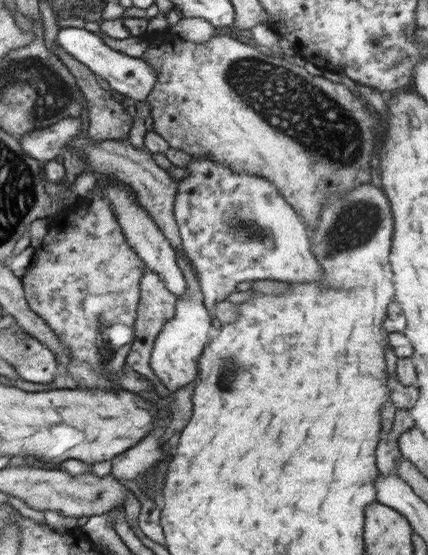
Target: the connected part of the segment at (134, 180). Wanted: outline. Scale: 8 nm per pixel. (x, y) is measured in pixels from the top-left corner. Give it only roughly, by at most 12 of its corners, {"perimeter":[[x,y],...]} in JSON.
{"perimeter":[[127,139],[66,145],[99,176],[137,193],[170,244],[183,252],[177,182]]}

